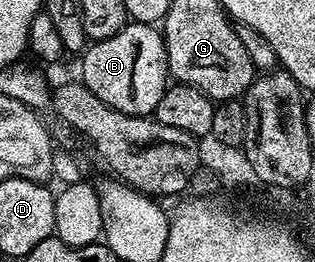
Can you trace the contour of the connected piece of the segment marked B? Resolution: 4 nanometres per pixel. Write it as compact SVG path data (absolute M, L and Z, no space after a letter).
M127 23L118 33L95 41L81 54L82 74L80 80L97 98L102 99L111 111L124 111L128 115L149 117L155 112L168 86L166 67L166 41L154 25Z

